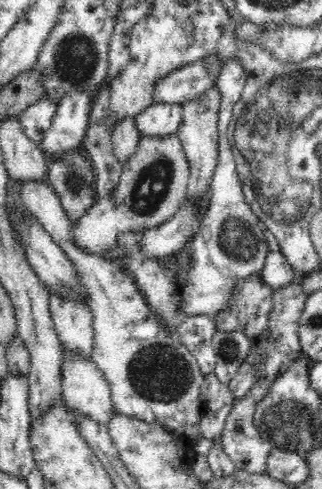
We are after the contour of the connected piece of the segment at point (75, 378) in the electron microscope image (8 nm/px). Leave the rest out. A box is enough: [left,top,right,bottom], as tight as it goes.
[62,347,114,425]

